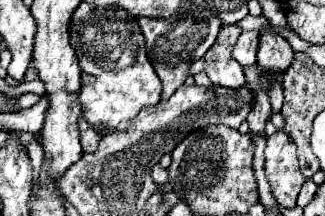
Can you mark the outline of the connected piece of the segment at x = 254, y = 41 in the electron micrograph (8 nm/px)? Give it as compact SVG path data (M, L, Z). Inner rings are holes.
M244 31L236 41L232 55L236 57L236 61L242 63L242 67L250 67L256 65L256 51L258 51L258 31Z

